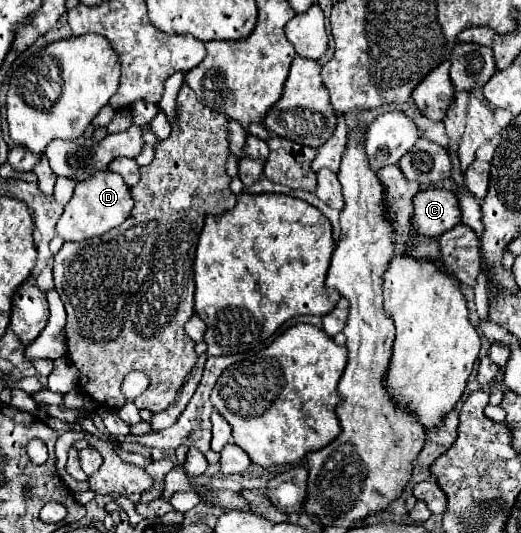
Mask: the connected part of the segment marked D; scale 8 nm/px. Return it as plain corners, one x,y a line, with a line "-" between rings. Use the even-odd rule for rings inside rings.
111,170
107,172
97,172
93,178
79,182
75,186
73,198
67,202
59,222
57,222
57,236
61,236
67,242
81,242
87,238
101,236
109,232
111,228
117,228
123,224
133,208
133,198
129,194
129,186
123,182
123,178

